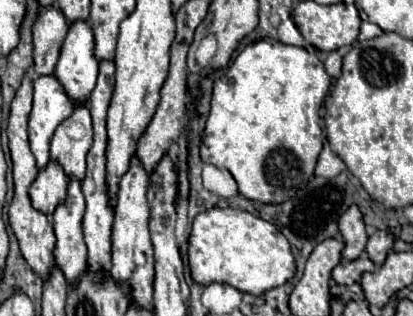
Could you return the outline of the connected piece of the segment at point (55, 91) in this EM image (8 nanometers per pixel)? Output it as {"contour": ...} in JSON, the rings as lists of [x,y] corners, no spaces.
{"contour":[[[40,76],[34,80],[34,106],[28,122],[28,134],[38,170],[42,170],[48,162],[50,134],[54,134],[62,118],[70,118],[70,110],[74,110],[74,106],[54,76]]]}

